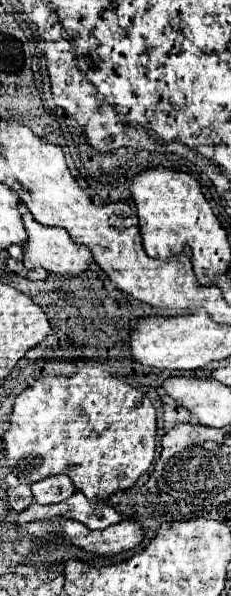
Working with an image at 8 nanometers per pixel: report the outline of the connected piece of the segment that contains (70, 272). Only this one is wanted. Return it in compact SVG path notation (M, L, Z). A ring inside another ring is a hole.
M21 203L19 205L21 213L23 213L23 223L25 223L25 229L29 233L29 241L27 245L23 247L23 253L25 253L25 259L23 259L23 265L27 269L37 269L37 267L43 267L45 271L49 273L57 273L57 275L67 275L67 277L79 277L81 273L85 273L89 269L89 265L93 263L93 257L91 257L91 251L87 247L79 247L75 245L69 237L67 237L67 231L65 229L53 229L53 227L45 227L41 223L37 223L29 209Z

